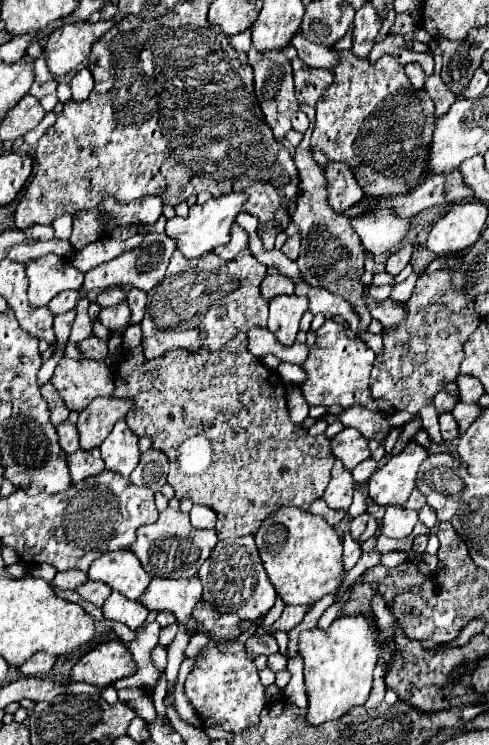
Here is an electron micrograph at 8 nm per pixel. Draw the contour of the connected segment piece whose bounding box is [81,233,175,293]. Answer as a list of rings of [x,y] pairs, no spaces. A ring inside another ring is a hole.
[[[149,233],[143,243],[139,247],[135,247],[133,251],[127,251],[107,263],[101,263],[97,267],[93,267],[91,271],[85,273],[85,281],[83,281],[83,291],[91,293],[97,289],[109,289],[109,287],[121,287],[121,289],[131,289],[137,287],[141,291],[151,291],[151,287],[155,287],[163,275],[165,275],[165,267],[171,259],[175,251],[175,241],[169,239],[169,235],[165,233]]]

